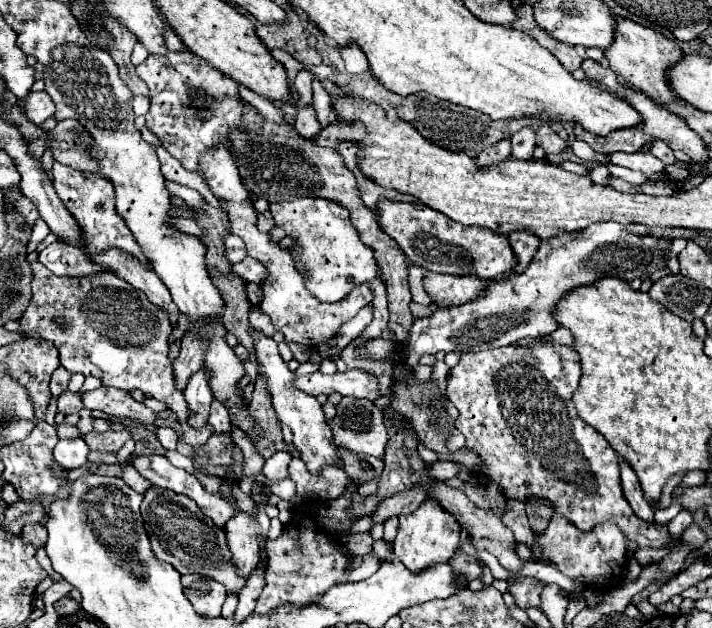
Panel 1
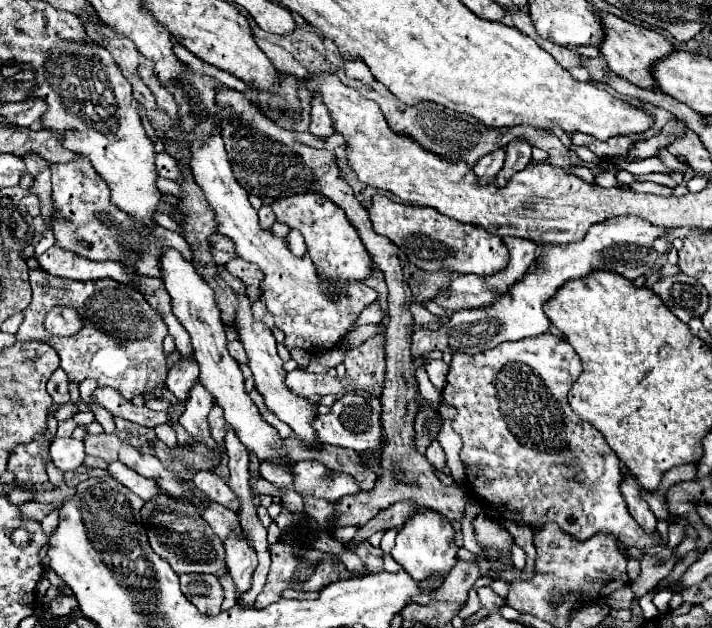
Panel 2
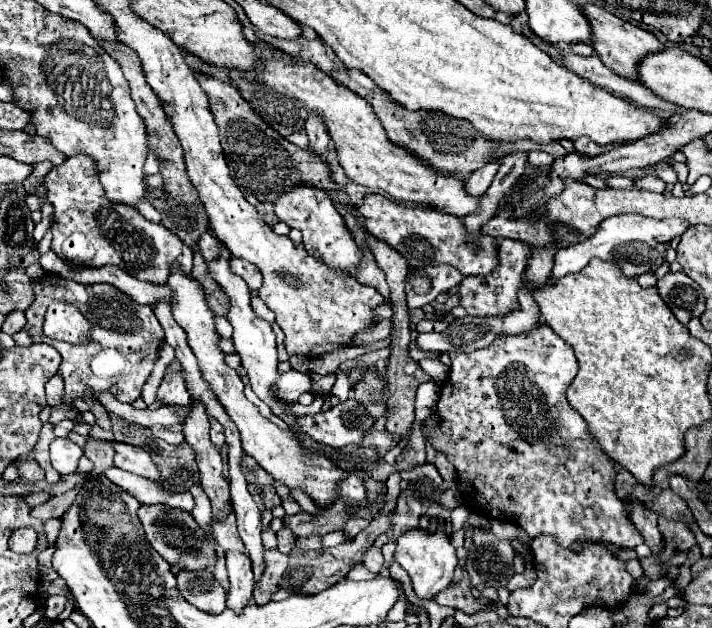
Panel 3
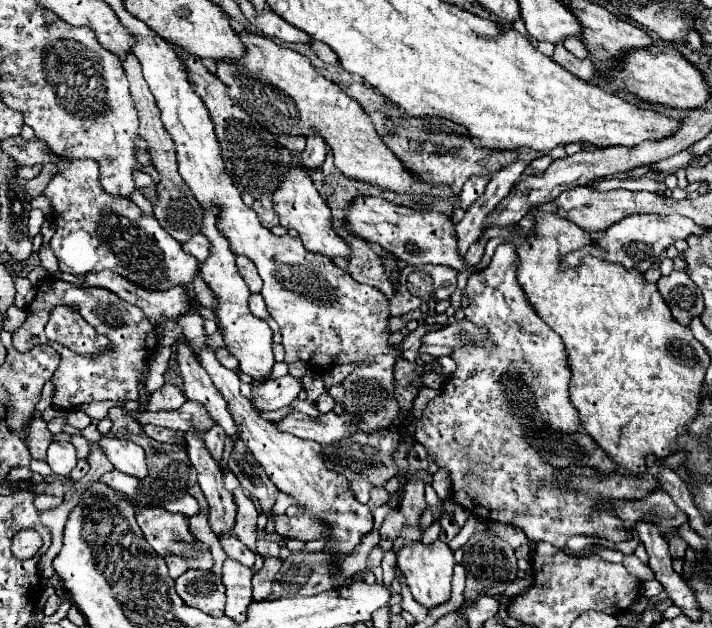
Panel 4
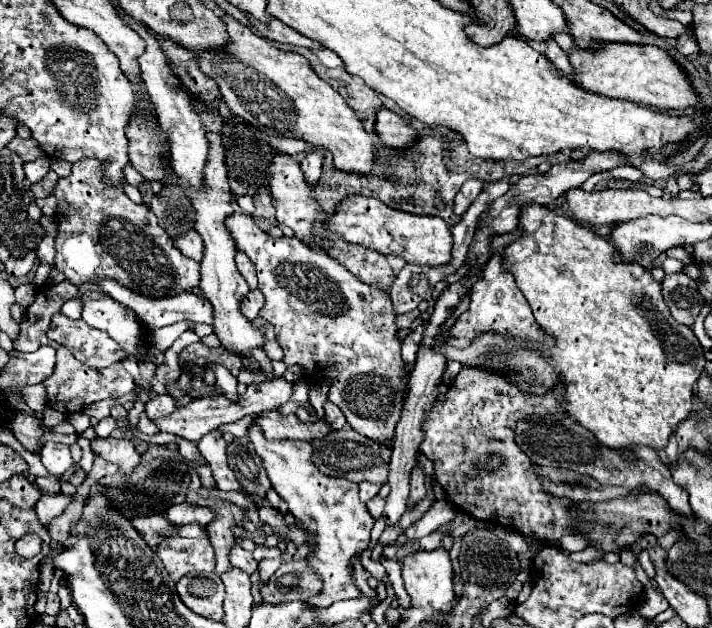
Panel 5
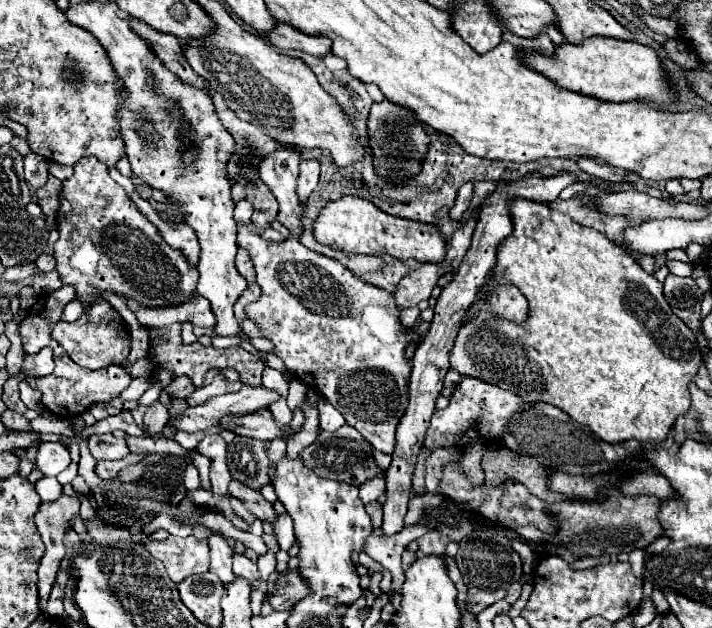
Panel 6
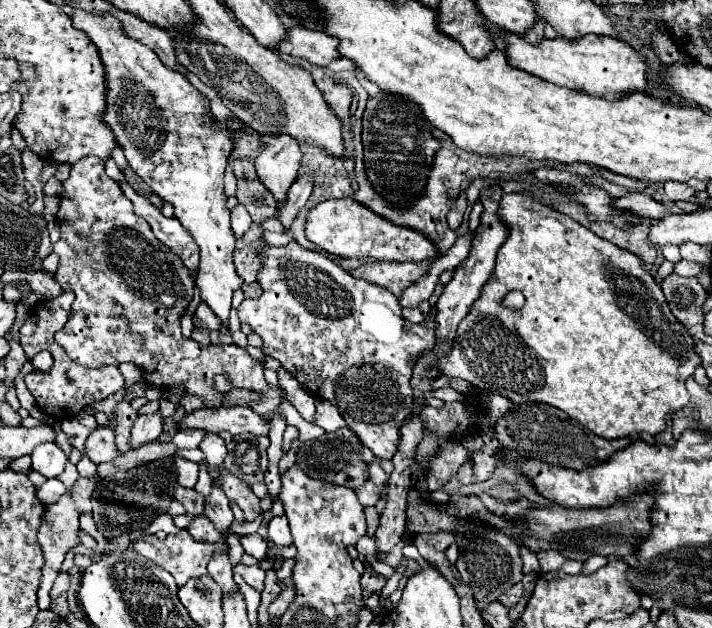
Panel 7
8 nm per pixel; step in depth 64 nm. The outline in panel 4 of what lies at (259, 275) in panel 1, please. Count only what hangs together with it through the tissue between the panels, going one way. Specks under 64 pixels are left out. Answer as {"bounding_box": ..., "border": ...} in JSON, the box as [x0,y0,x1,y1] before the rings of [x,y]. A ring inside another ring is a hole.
{"bounding_box":[236,256,262,292],"border":[[[236,256],[236,266],[238,266],[240,276],[246,280],[250,292],[260,292],[262,280],[260,280],[260,276],[258,276],[256,266],[252,264],[252,260],[248,260],[246,256]]]}

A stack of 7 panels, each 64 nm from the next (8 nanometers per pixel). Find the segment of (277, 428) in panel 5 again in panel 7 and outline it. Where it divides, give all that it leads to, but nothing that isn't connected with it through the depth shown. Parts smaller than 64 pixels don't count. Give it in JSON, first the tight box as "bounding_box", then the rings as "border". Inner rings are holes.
{"bounding_box":[178,408,270,434],"border":[[[216,408],[216,410],[196,410],[186,414],[180,422],[178,422],[180,430],[188,430],[188,428],[196,428],[196,430],[204,430],[204,432],[222,432],[228,430],[230,434],[242,434],[242,432],[250,432],[250,434],[268,434],[270,432],[270,424],[266,424],[256,412],[252,412],[250,408]]]}

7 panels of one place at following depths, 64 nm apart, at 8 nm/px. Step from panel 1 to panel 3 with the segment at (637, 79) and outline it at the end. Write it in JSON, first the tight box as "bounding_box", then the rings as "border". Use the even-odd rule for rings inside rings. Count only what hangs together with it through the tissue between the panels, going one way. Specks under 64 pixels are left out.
{"bounding_box":[580,4,664,80],"border":[[[596,4],[580,6],[580,10],[584,14],[588,14],[588,22],[592,24],[592,48],[598,54],[598,58],[602,60],[602,64],[606,64],[612,72],[616,72],[628,80],[636,80],[636,66],[646,54],[664,50],[664,44],[652,32],[642,30],[634,24],[628,24]]]}

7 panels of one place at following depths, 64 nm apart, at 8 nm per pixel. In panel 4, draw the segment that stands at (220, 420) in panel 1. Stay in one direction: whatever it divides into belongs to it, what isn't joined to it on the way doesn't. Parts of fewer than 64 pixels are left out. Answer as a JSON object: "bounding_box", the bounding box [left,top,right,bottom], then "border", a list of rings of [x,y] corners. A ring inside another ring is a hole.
{"bounding_box":[204,424,226,464],"border":[[[216,424],[204,434],[204,444],[208,444],[208,452],[212,452],[212,458],[220,464],[222,462],[222,452],[224,452],[224,440],[226,432]]]}

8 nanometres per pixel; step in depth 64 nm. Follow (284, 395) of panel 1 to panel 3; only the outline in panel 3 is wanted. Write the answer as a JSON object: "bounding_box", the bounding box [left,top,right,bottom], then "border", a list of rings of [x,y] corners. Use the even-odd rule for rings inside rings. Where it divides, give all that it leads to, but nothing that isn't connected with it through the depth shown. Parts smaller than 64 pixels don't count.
{"bounding_box":[208,244,296,426],"border":[[[222,244],[222,246],[220,246],[220,256],[218,256],[216,260],[208,262],[208,274],[210,274],[212,280],[224,290],[224,294],[226,294],[228,300],[230,300],[230,310],[228,310],[228,314],[226,314],[226,320],[232,324],[234,350],[236,350],[236,354],[238,354],[240,360],[242,360],[242,368],[246,370],[246,374],[248,374],[248,378],[250,378],[250,386],[252,386],[252,390],[256,392],[256,396],[258,396],[260,400],[264,400],[264,402],[272,408],[272,412],[274,412],[276,416],[280,416],[286,424],[292,424],[292,426],[294,426],[294,424],[296,424],[296,418],[294,418],[292,414],[286,414],[286,412],[284,412],[290,404],[284,404],[282,400],[276,400],[276,398],[272,396],[272,392],[270,392],[270,384],[274,382],[274,378],[280,376],[278,370],[276,370],[276,366],[278,366],[278,354],[276,354],[276,340],[274,340],[272,326],[270,326],[266,320],[258,318],[258,316],[252,312],[252,306],[250,306],[250,288],[248,288],[248,284],[246,284],[240,276],[236,276],[236,274],[230,270],[230,260],[232,260],[232,254],[230,254],[228,248]]]}

